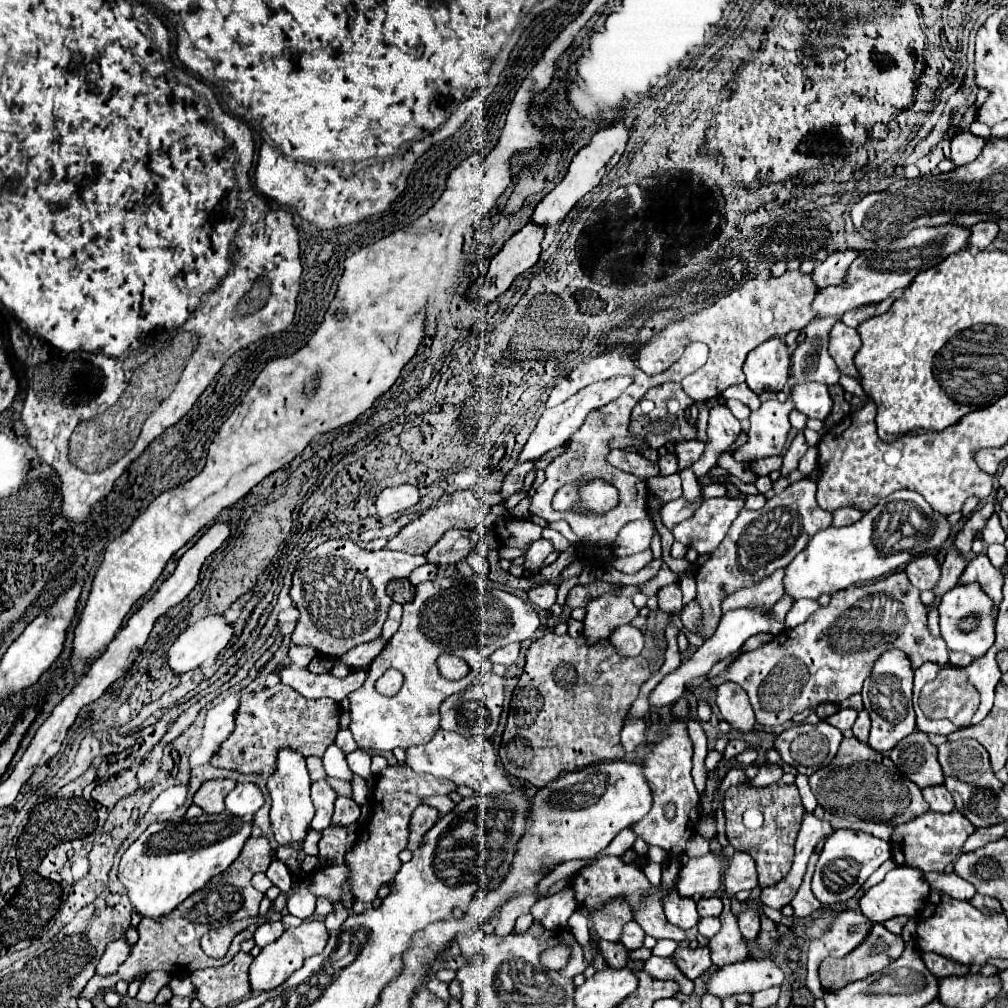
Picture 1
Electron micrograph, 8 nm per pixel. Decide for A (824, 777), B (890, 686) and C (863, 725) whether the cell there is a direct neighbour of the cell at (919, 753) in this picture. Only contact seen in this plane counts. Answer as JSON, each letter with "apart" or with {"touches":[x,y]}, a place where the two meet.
{"A":{"touches":[901,773]},"B":{"touches":[900,741]},"C":"apart"}

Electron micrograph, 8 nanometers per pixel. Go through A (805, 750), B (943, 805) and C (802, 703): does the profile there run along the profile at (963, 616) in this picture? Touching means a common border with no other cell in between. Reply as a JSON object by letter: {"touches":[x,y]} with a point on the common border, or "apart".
{"A":"apart","B":"apart","C":{"touches":[945,643]}}

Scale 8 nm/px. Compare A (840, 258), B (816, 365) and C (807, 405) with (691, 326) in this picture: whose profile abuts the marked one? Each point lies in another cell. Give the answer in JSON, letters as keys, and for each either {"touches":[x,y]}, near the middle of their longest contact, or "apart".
{"A":{"touches":[815,282]},"B":{"touches":[809,321]},"C":"apart"}

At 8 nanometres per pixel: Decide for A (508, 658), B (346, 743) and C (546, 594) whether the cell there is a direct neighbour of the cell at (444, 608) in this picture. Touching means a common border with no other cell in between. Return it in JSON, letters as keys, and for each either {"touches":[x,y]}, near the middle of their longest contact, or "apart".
{"A":{"touches":[505,645]},"B":{"touches":[353,737]},"C":{"touches":[532,603]}}

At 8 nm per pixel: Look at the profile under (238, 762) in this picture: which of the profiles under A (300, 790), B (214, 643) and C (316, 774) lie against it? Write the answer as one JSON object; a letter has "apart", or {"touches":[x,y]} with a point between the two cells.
{"A":{"touches":[280,751]},"B":"apart","C":{"touches":[313,755]}}

